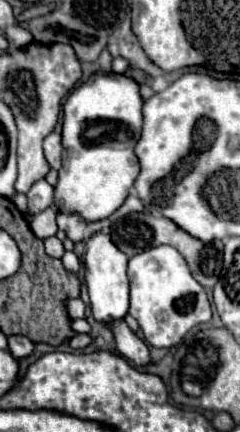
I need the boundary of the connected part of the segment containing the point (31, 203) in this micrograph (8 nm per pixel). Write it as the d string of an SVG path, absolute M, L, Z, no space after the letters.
M38 180L30 190L28 190L28 210L32 214L42 212L44 208L54 204L54 188L46 180Z

